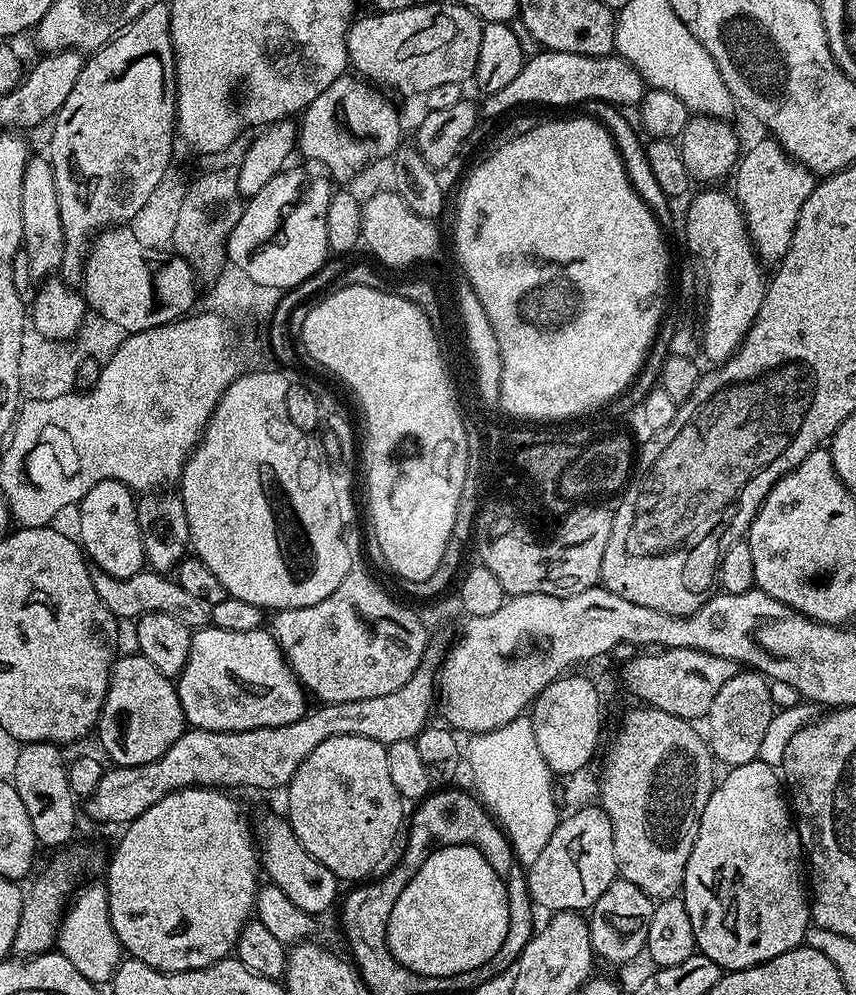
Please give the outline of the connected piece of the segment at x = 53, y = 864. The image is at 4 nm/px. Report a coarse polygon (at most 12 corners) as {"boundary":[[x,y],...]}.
{"boundary":[[64,846],[24,892],[17,957],[57,943],[84,872],[105,865],[88,848]]}

